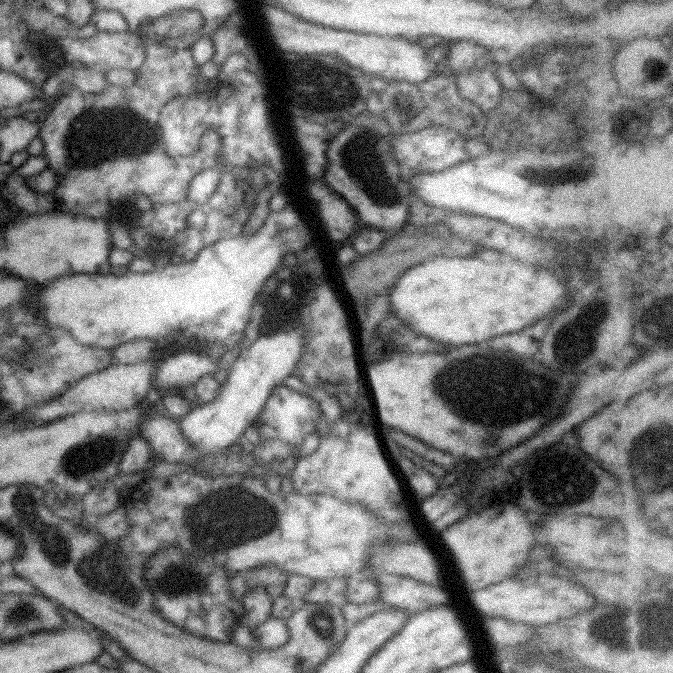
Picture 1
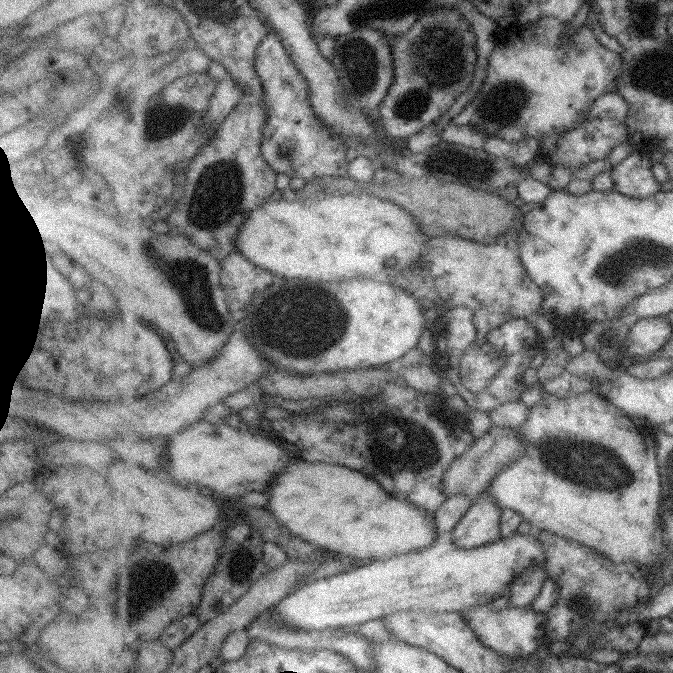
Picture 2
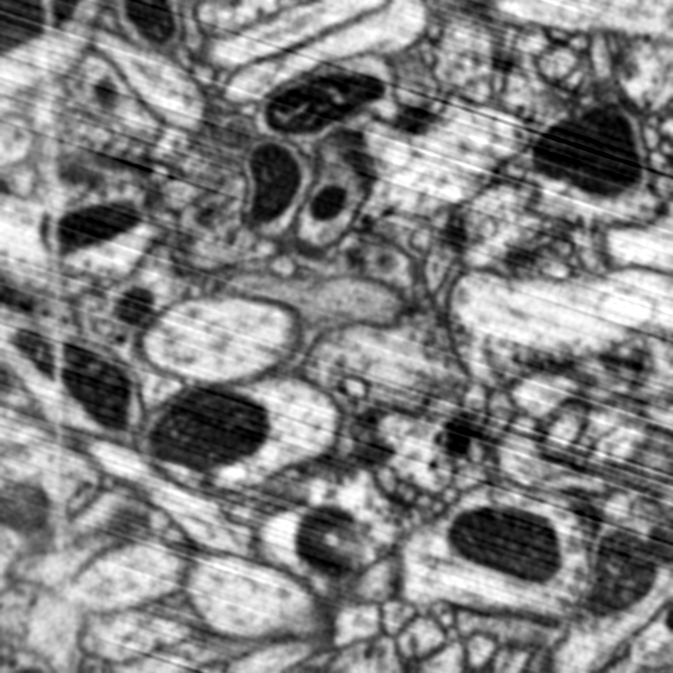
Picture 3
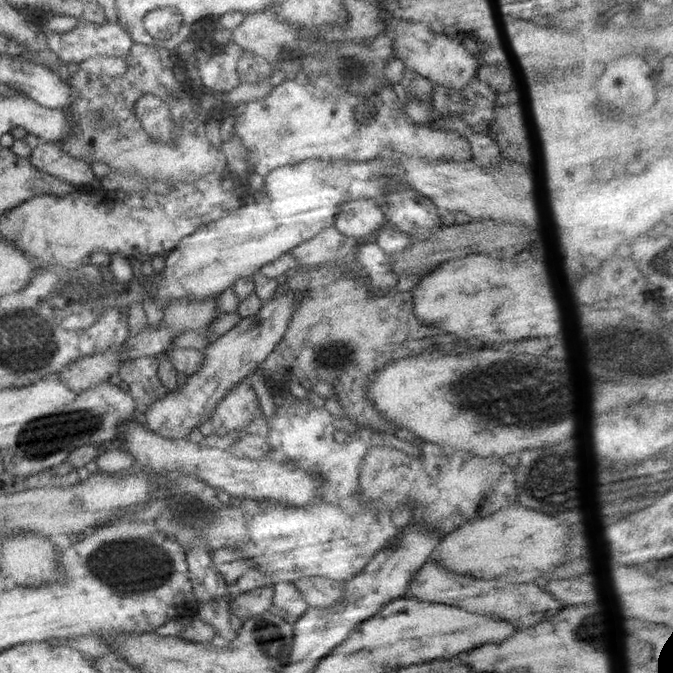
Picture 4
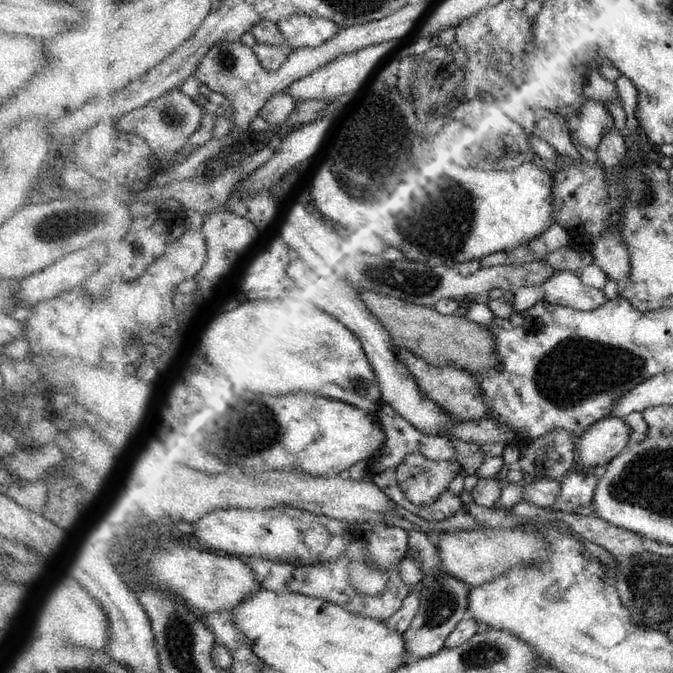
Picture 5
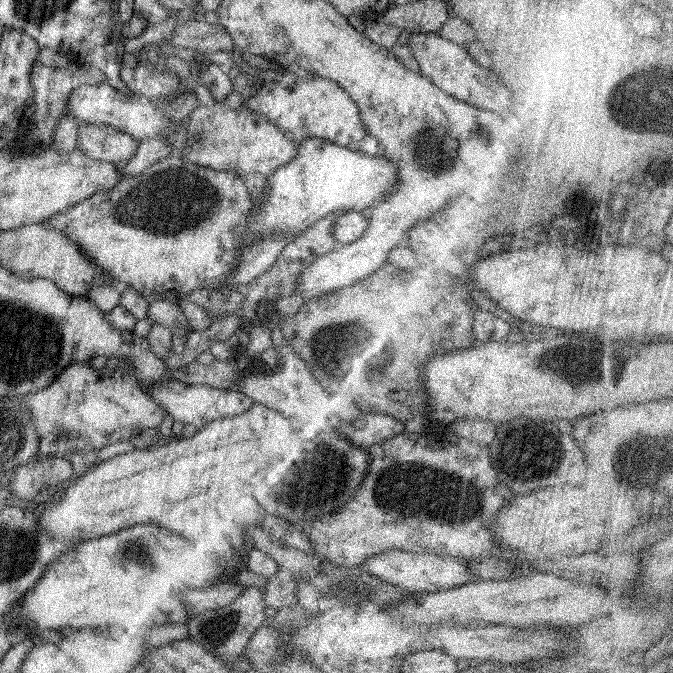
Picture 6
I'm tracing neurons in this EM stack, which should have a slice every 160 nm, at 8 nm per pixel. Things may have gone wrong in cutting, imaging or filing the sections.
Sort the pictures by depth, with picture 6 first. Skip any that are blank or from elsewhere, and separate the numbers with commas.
6, 4, 1, 3, 2, 5

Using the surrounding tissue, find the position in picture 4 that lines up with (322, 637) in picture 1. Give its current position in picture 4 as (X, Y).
(261, 638)

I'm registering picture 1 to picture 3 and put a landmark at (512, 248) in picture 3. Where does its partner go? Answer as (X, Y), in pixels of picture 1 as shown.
(181, 230)

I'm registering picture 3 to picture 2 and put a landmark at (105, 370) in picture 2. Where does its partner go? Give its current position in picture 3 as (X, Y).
(36, 485)

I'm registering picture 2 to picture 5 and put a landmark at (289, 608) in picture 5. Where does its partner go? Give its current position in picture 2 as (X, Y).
(346, 489)

